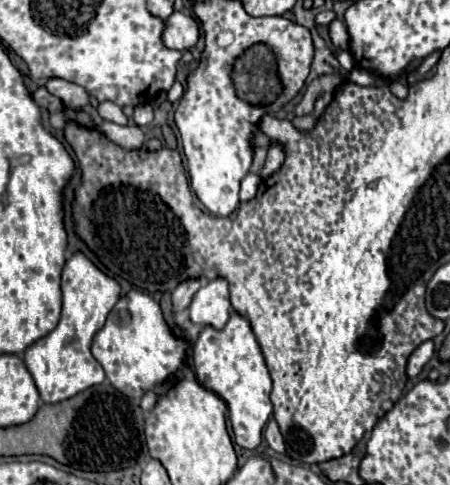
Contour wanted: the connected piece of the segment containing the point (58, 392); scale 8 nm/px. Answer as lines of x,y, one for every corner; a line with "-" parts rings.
74,254
62,270
62,318
58,326
24,352
26,368
30,370
40,398
46,404
56,404
76,396
106,380
100,362
92,356
90,346
96,332
104,326
108,312
120,298
120,286
114,278
102,274
84,254

